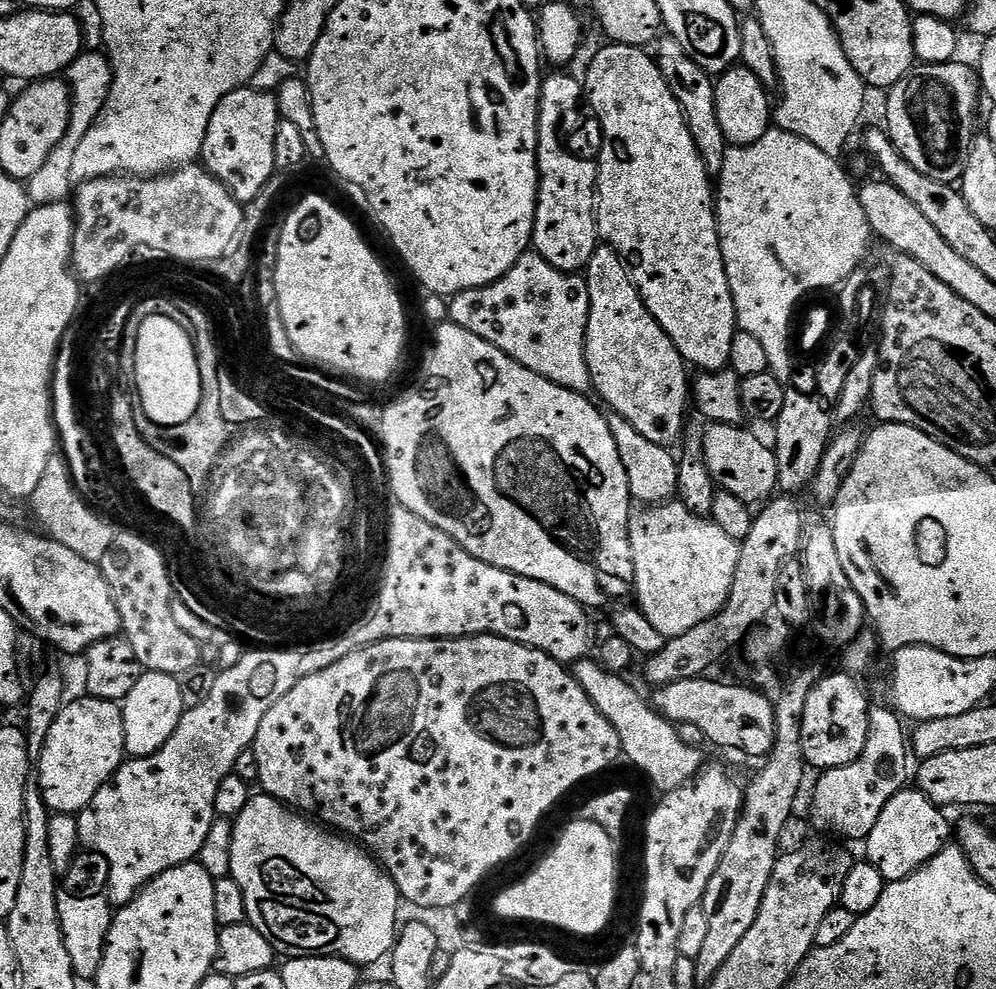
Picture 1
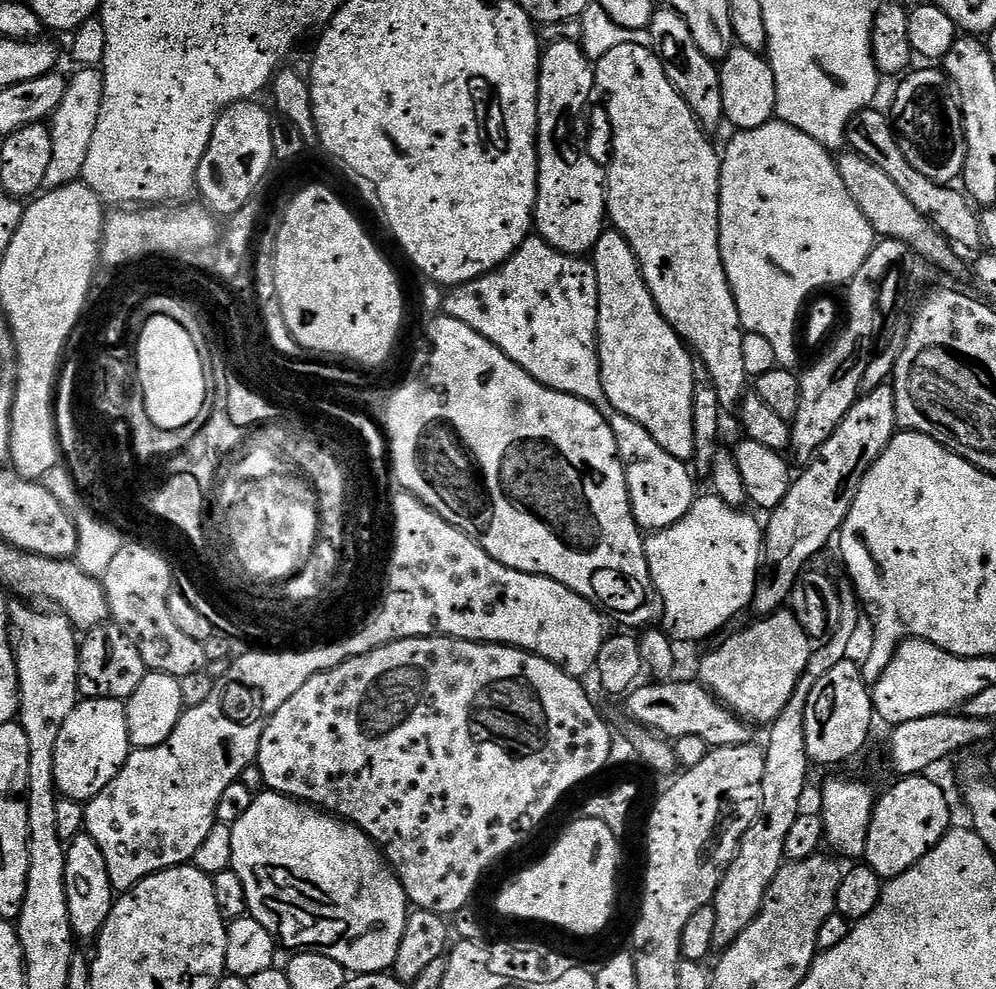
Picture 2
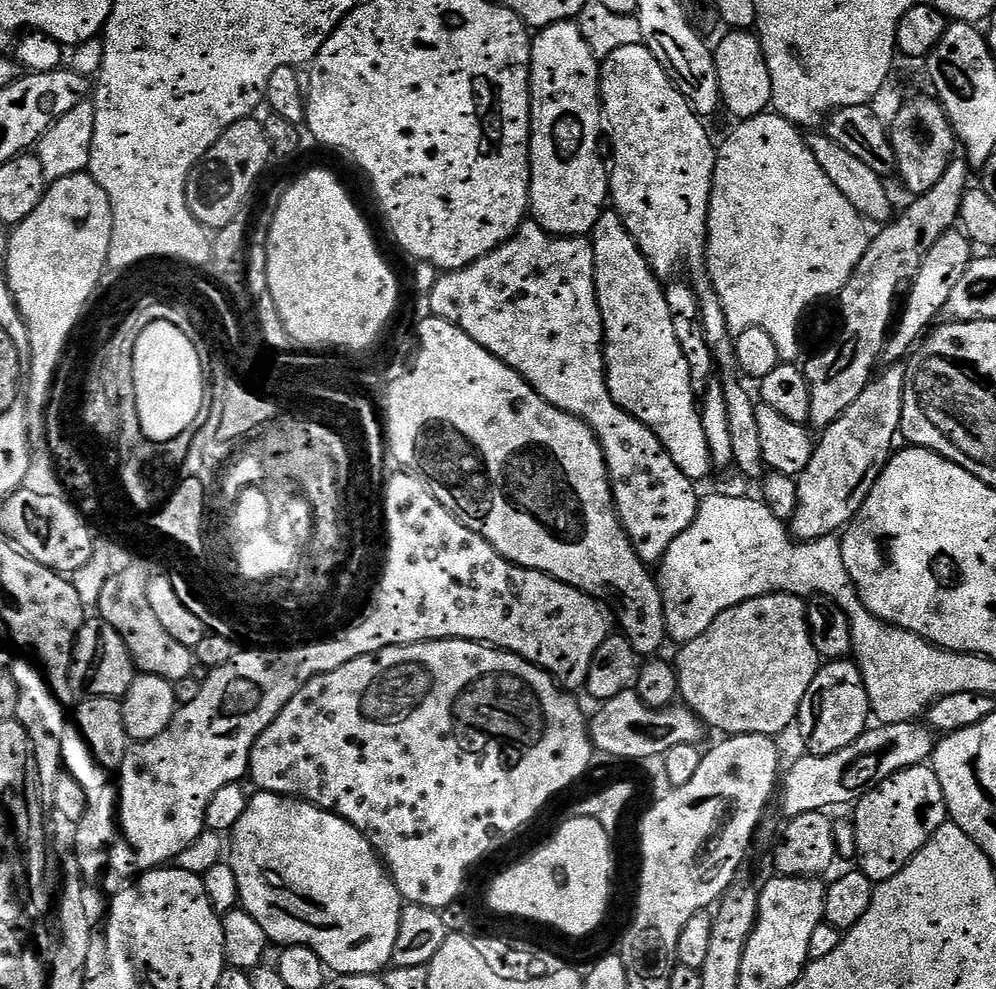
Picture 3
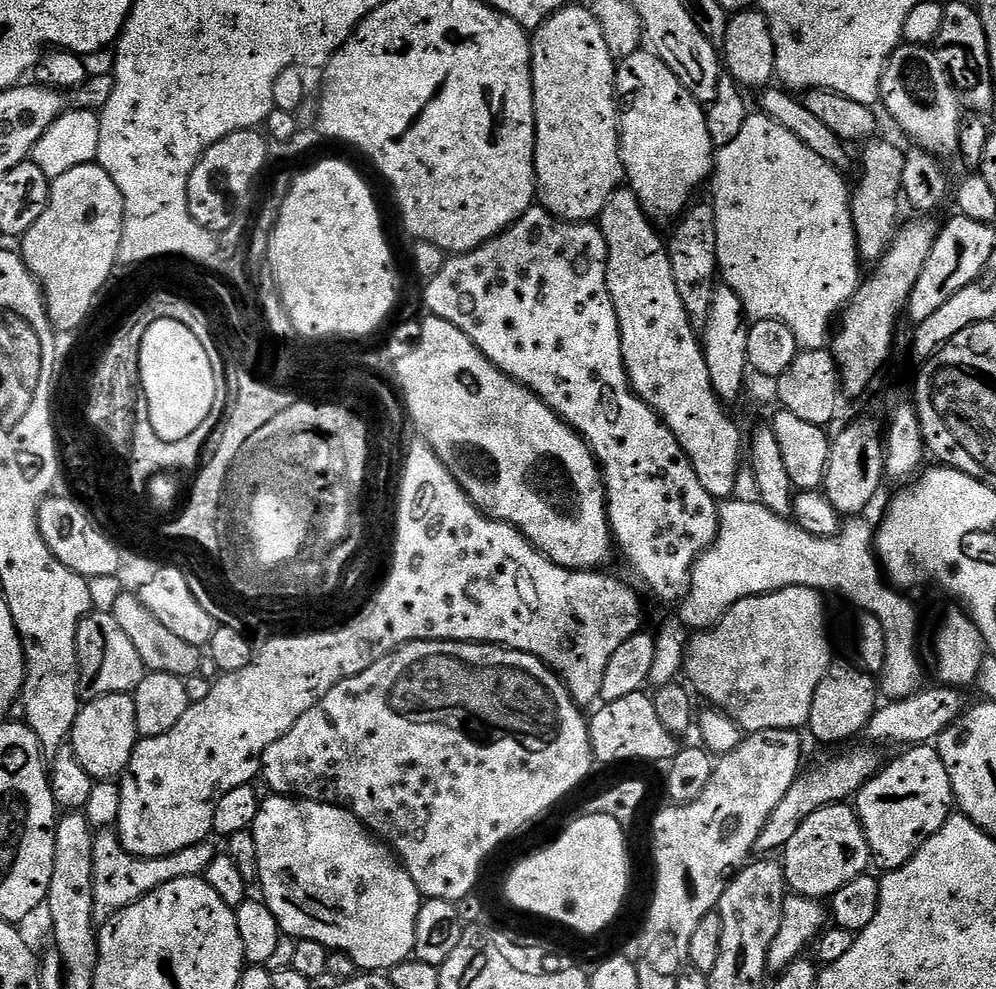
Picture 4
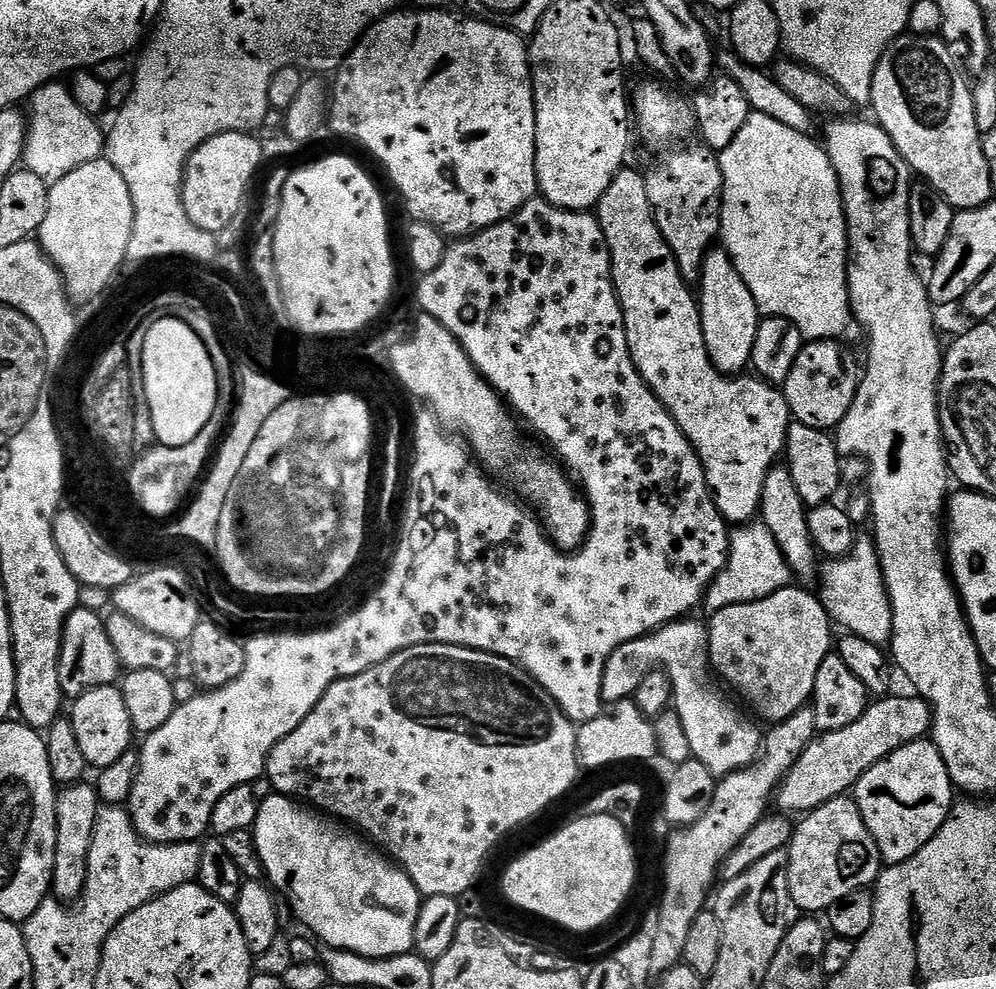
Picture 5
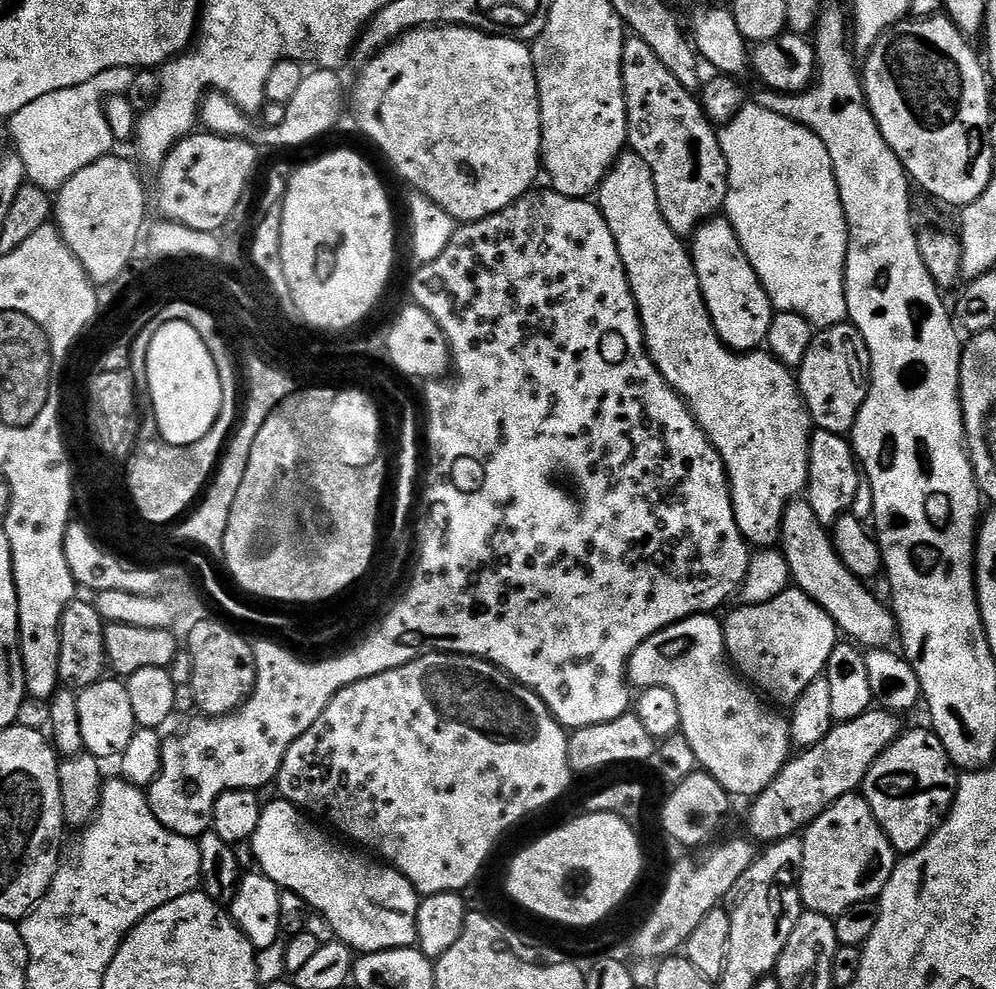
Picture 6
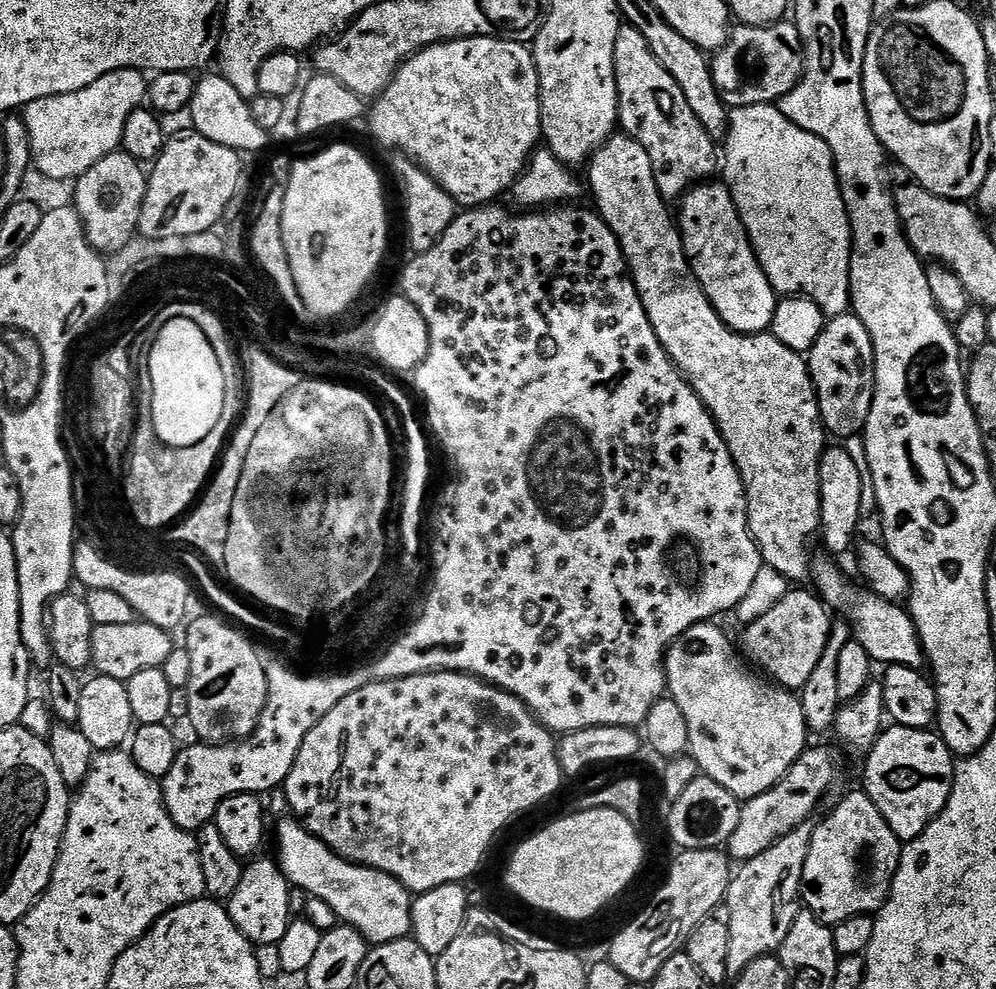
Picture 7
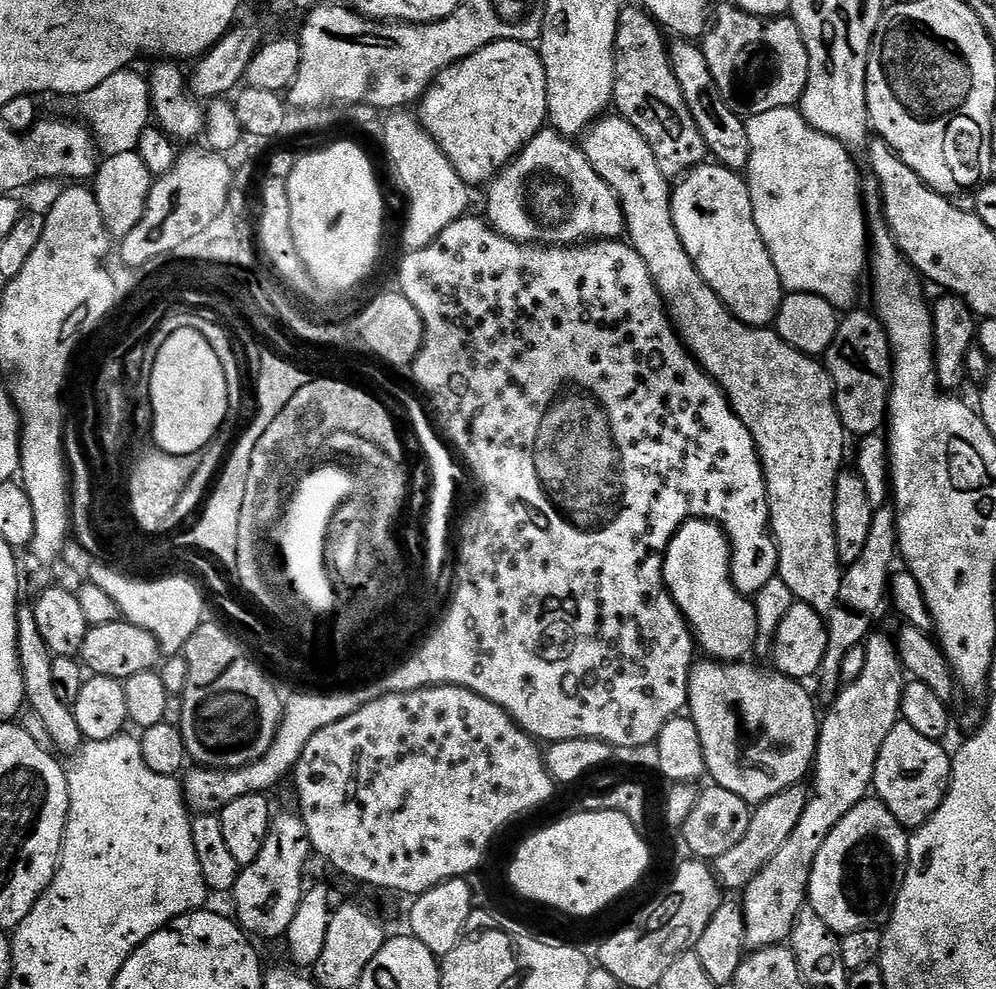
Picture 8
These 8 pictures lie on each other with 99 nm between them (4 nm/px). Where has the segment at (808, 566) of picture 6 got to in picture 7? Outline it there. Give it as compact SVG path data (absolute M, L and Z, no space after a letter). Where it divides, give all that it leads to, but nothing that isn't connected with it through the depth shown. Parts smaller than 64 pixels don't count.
M827 555L824 556L818 557L817 560L815 557L811 561L811 587L833 613L845 612L848 615L845 617L847 623L852 626L853 637L859 644L866 646L866 654L870 654L873 662L880 666L897 664L923 669L926 664L924 647L907 607L901 606L897 601L882 598L859 583L851 584L844 577L843 570L836 565L839 563Z

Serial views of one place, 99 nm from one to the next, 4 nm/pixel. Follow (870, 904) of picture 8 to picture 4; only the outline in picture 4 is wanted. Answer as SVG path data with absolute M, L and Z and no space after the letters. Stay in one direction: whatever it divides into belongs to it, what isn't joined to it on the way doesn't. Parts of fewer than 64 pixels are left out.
M851 803L827 804L822 810L814 810L806 822L798 826L798 834L782 849L782 867L785 885L795 895L809 896L820 902L842 890L846 882L865 875L870 868L868 839L860 824L860 817Z

